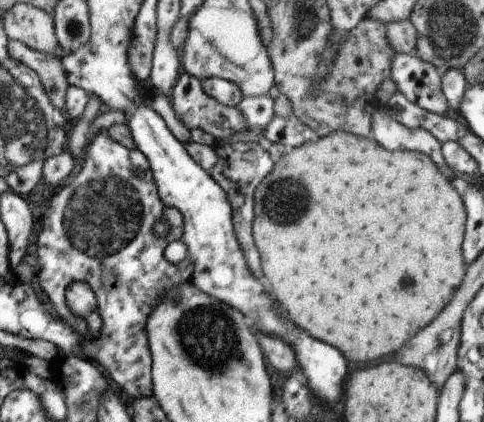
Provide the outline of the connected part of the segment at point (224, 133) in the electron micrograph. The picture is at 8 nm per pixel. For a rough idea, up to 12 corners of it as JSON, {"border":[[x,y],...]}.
{"border":[[181,73],[171,87],[174,116],[216,140],[248,132],[236,107],[204,94]]}

